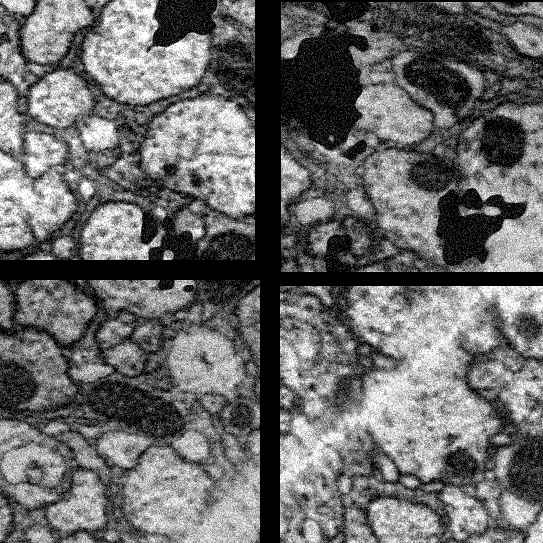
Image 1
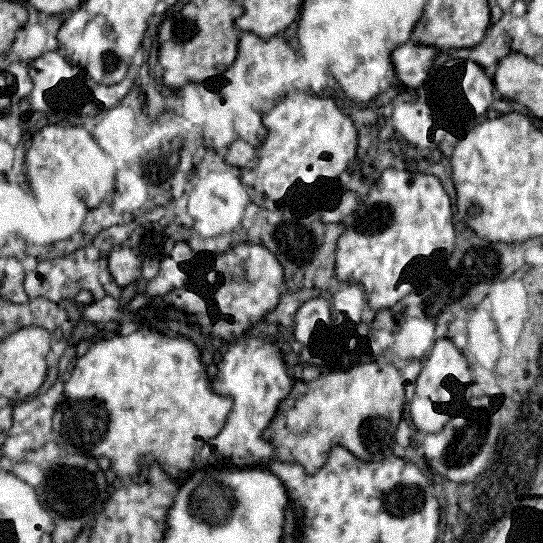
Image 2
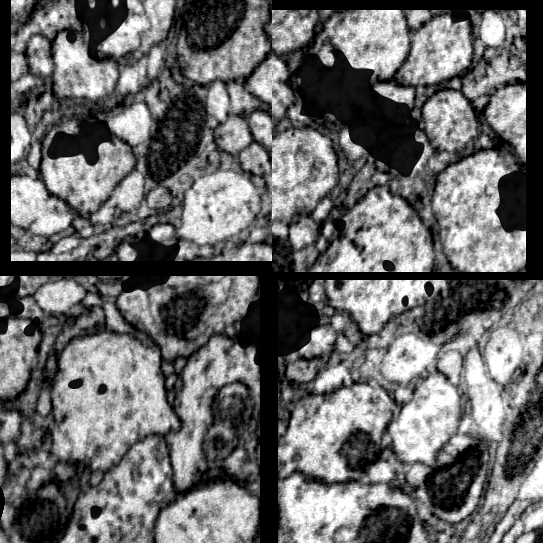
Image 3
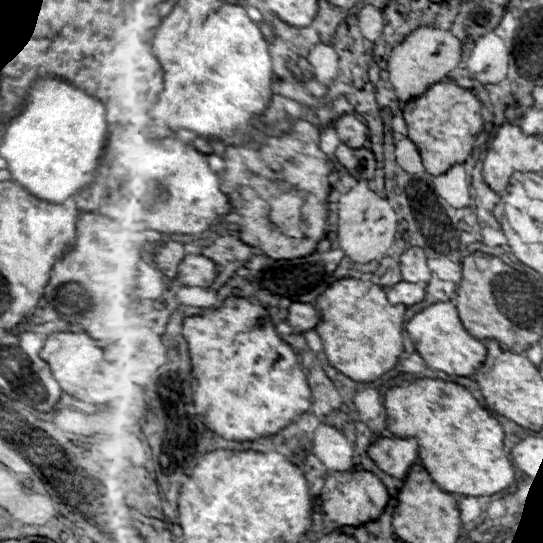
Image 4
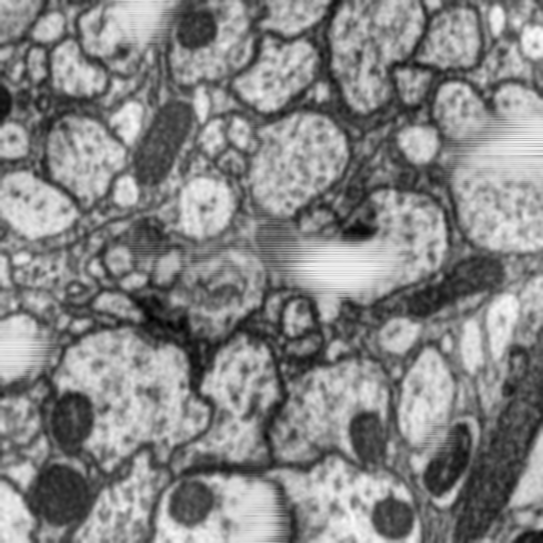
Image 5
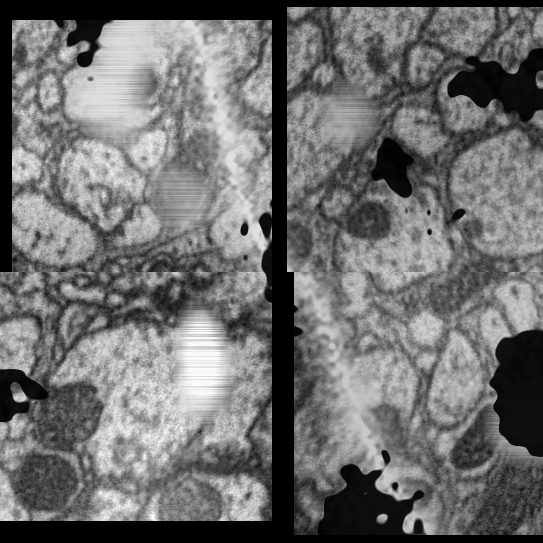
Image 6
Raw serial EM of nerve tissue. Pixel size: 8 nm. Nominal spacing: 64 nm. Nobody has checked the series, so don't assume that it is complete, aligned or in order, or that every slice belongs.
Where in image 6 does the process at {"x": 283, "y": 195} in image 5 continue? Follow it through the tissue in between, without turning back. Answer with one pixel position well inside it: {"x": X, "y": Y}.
{"x": 309, "y": 141}

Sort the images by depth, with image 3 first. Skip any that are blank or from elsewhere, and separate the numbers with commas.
3, 4, 1, 5, 2, 6

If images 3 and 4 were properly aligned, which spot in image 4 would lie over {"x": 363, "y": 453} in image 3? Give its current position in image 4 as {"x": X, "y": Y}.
{"x": 67, "y": 303}

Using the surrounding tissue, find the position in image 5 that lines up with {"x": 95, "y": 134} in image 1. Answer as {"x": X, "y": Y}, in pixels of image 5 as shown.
{"x": 422, "y": 144}

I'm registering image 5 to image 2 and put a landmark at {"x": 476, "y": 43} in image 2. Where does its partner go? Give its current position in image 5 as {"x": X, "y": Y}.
{"x": 471, "y": 65}

